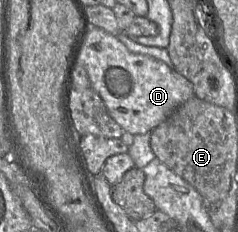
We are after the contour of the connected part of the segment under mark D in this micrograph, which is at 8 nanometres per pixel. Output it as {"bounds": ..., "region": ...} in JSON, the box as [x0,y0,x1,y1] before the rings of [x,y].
{"bounds":[77,27,194,135],"region":[[[93,27],[85,38],[77,65],[88,74],[91,88],[104,102],[109,115],[133,135],[150,133],[194,95],[192,83],[164,62],[135,54],[106,31]]]}

